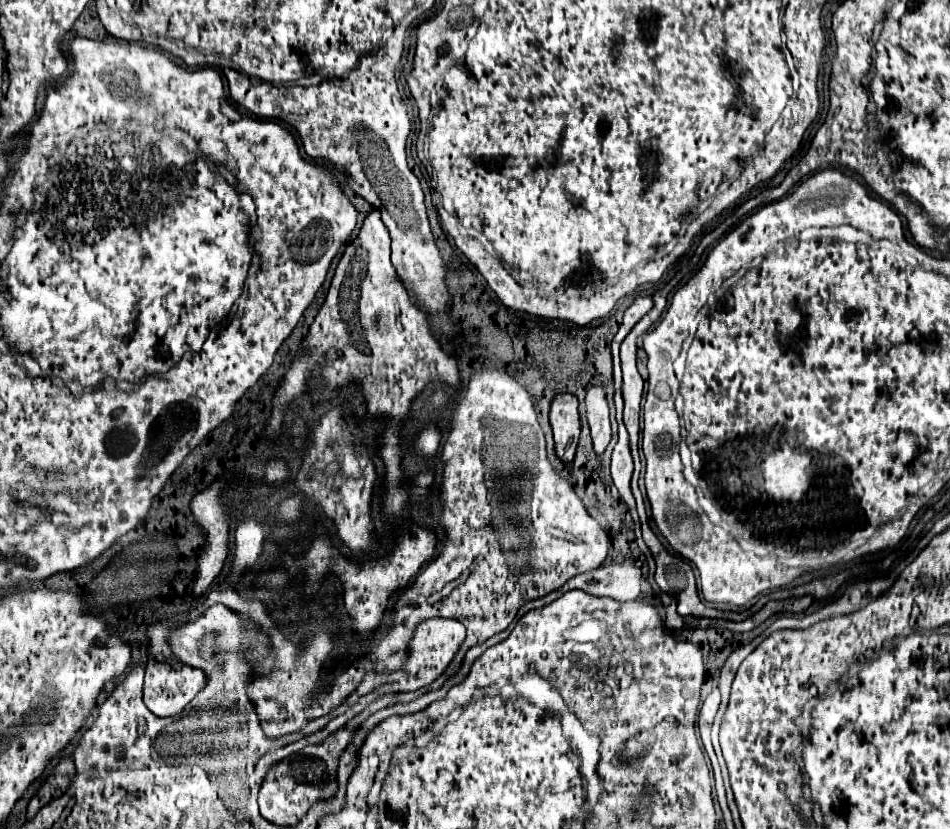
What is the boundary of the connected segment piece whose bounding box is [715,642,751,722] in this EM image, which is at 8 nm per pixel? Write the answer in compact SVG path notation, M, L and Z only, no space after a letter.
M751 642L739 646L733 654L729 654L729 658L725 660L725 664L723 664L723 668L721 668L721 676L719 676L721 708L719 708L719 712L717 712L715 722L719 722L721 716L723 716L723 710L725 710L725 706L727 706L727 700L729 700L729 690L731 690L731 682L733 682L733 678L735 678L735 672L737 672L739 664L743 662L743 658L745 658L749 652L751 652Z

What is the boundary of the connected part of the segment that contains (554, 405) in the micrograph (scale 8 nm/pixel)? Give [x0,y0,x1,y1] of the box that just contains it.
[549,394,581,462]

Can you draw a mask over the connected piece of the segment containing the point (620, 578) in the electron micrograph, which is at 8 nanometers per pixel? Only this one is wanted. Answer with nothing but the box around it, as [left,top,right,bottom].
[555,564,641,602]

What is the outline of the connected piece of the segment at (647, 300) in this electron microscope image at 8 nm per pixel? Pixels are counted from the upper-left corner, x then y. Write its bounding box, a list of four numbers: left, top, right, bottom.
[611,296,653,370]

